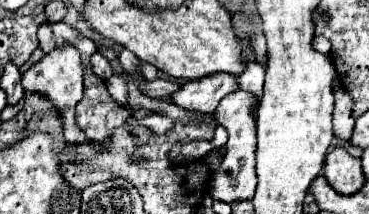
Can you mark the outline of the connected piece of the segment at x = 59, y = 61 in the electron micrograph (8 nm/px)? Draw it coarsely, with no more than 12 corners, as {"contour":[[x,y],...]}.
{"contour":[[56,47],[22,75],[62,119],[66,143],[84,143],[74,107],[84,95],[80,55]]}

